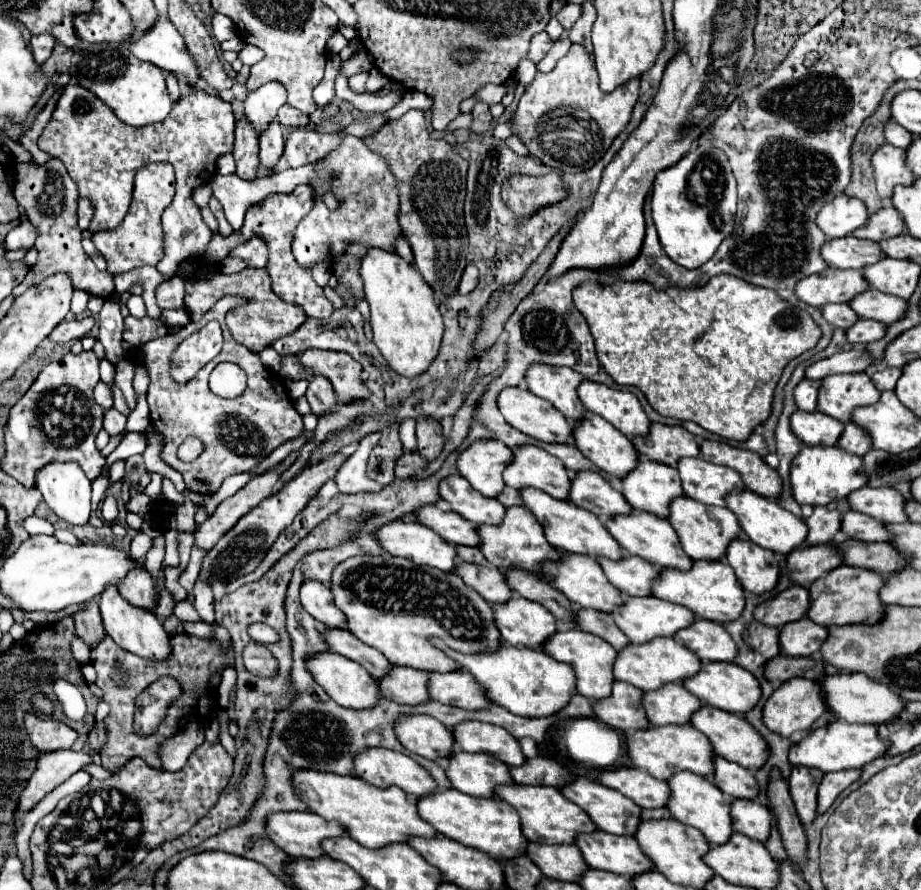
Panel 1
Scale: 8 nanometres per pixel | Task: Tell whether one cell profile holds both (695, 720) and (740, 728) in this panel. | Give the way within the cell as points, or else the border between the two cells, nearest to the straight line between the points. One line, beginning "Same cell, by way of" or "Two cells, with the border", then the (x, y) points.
Same cell, by way of (738, 726)

